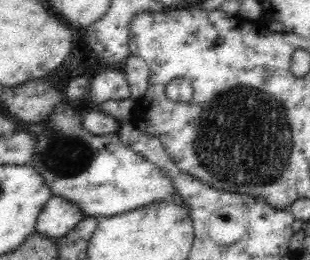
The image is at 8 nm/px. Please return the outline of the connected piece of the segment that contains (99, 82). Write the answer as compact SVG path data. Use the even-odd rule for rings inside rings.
M105 70L91 80L89 96L91 104L99 106L104 100L123 100L129 98L131 90L126 80L126 75L119 70Z

